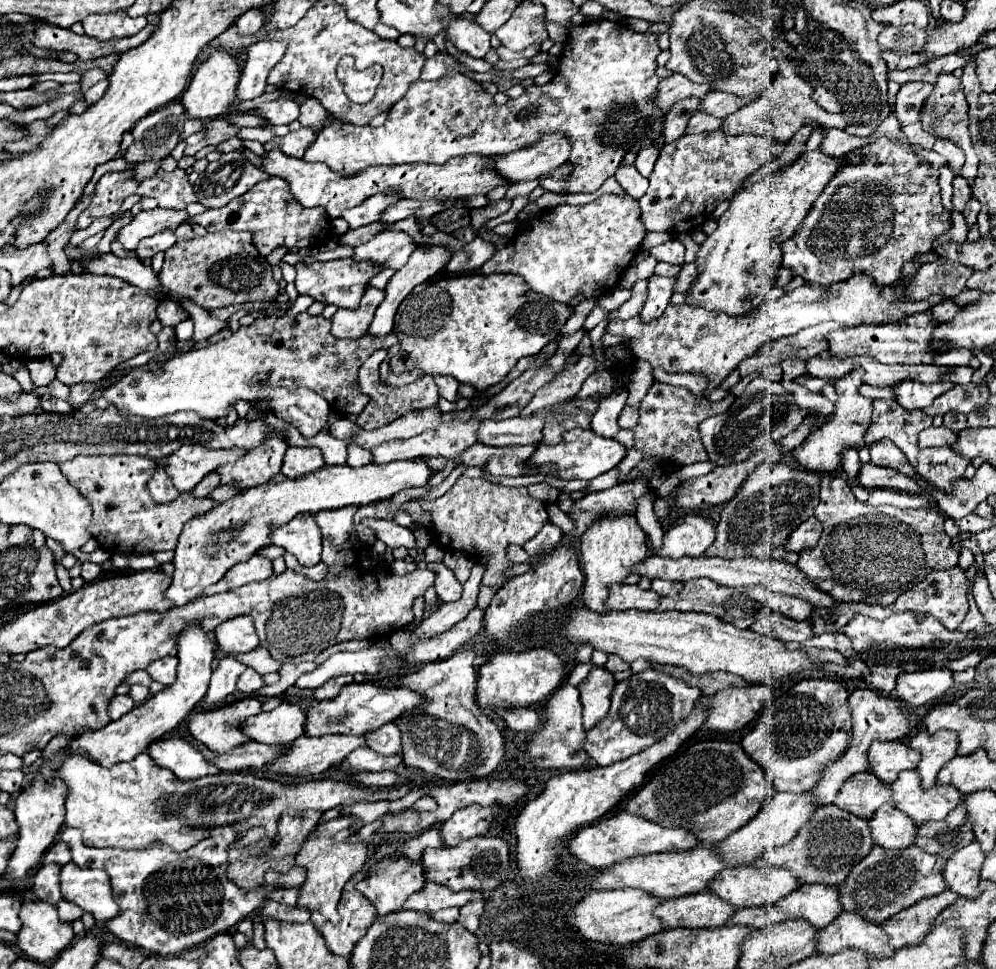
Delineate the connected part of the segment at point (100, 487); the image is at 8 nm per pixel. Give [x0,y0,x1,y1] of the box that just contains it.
[60,455,214,555]

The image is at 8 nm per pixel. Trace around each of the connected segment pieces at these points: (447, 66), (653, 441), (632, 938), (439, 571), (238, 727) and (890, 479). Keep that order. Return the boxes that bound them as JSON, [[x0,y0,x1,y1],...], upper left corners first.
[[422,53,460,81],[634,381,734,473],[568,889,662,945],[428,563,462,601],[188,697,260,753],[858,463,924,495]]

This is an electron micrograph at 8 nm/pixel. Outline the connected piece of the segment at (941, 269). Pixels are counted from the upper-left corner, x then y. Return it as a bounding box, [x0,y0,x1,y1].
[906,261,970,301]

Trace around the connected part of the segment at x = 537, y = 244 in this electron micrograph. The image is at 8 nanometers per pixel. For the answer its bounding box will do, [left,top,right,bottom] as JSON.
[482,195,644,307]

